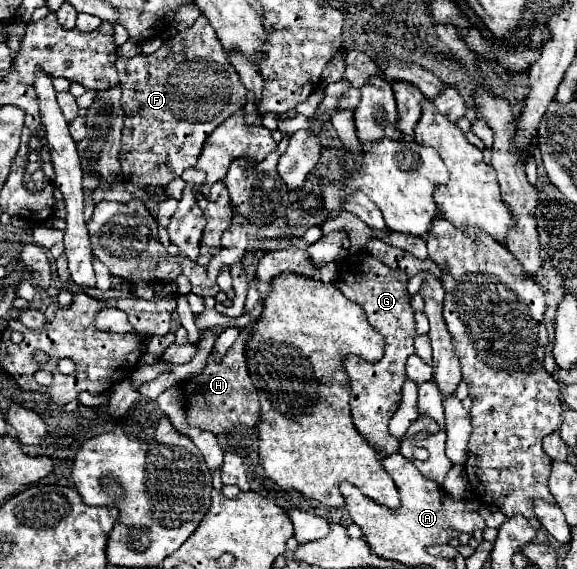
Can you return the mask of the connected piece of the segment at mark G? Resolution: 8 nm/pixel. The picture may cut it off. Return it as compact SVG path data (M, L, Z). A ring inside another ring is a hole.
M356 252L346 256L340 262L340 276L336 280L336 286L342 290L342 294L356 304L360 304L368 316L368 322L380 330L380 334L386 340L384 356L378 362L366 362L358 356L350 356L344 362L344 368L350 378L352 394L350 394L350 408L352 418L358 428L358 432L370 440L372 446L376 446L382 454L394 454L400 444L394 436L388 432L388 422L392 414L396 412L396 404L400 402L402 384L406 378L404 364L406 358L414 352L414 310L410 306L410 294L406 290L408 276L400 270L392 270L374 256L366 252Z

